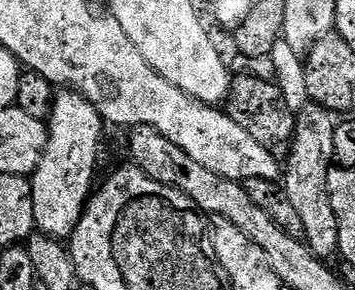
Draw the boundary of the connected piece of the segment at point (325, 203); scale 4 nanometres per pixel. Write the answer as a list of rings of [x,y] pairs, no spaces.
[[[301,113],[297,116],[297,132],[293,135],[293,141],[287,156],[287,166],[283,171],[283,194],[286,199],[295,205],[295,213],[299,213],[299,221],[303,221],[305,230],[304,242],[310,251],[322,261],[332,260],[332,255],[338,254],[339,229],[335,221],[335,213],[331,209],[331,197],[327,189],[327,177],[335,166],[333,154],[335,153],[335,129],[339,122],[338,116],[333,113],[317,113],[321,115],[309,115]]]

